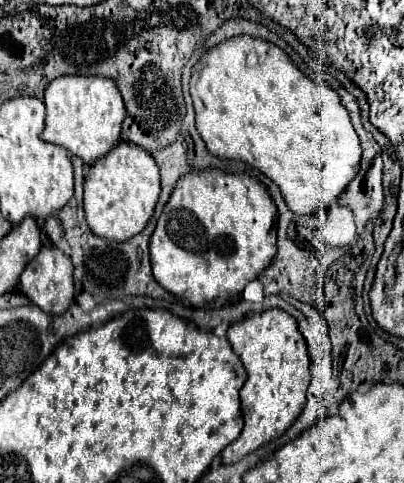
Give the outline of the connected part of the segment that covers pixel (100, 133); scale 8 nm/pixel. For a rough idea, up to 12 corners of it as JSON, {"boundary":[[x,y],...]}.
{"boundary":[[58,76],[44,138],[86,164],[120,142],[114,80]]}

